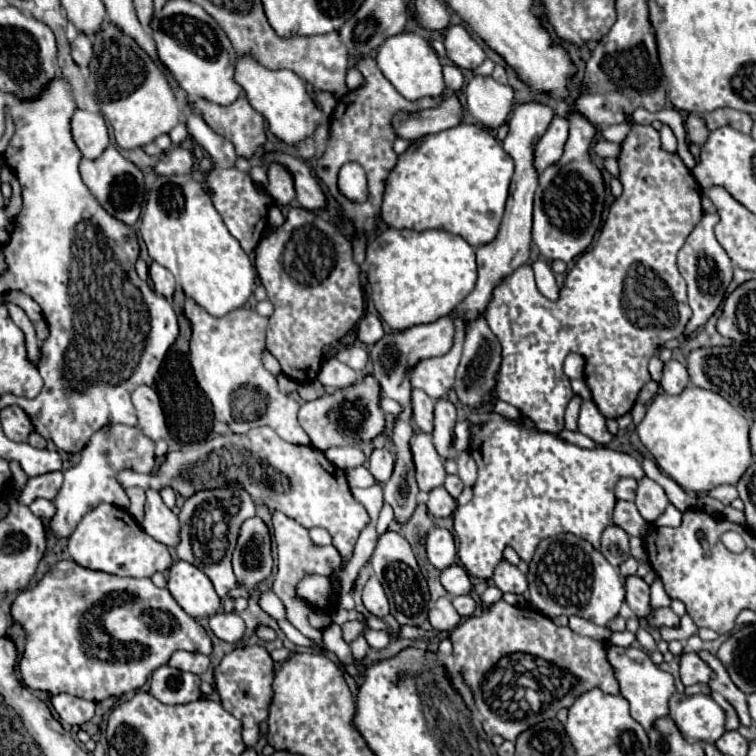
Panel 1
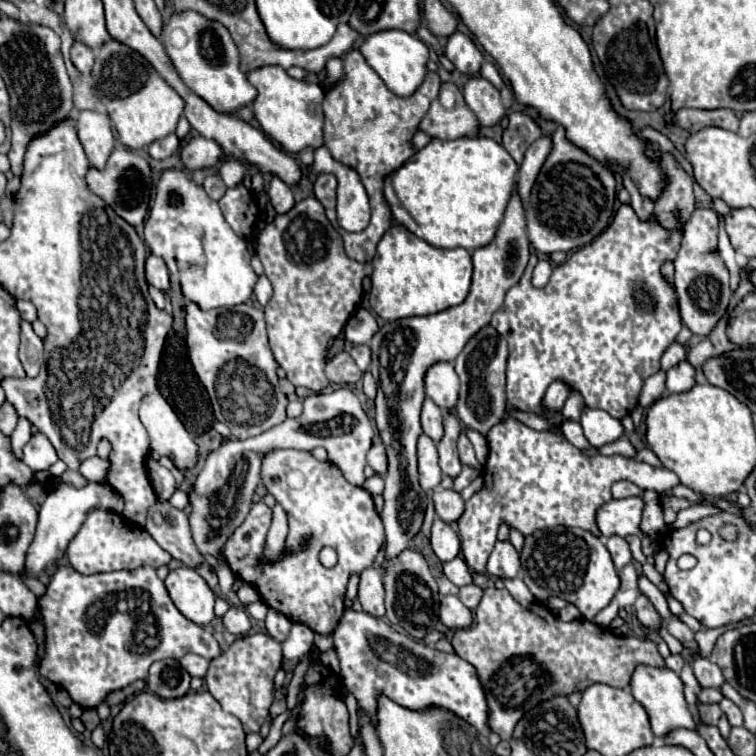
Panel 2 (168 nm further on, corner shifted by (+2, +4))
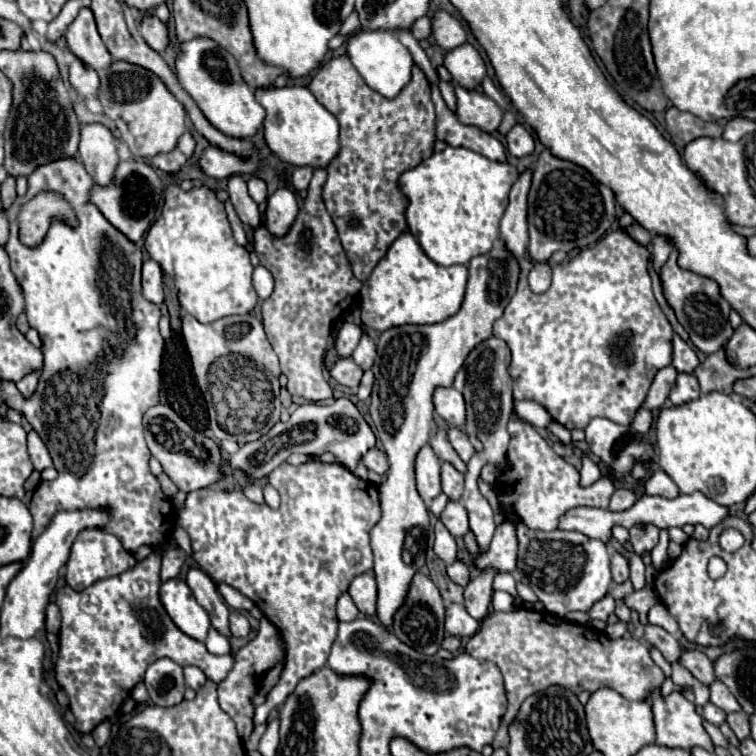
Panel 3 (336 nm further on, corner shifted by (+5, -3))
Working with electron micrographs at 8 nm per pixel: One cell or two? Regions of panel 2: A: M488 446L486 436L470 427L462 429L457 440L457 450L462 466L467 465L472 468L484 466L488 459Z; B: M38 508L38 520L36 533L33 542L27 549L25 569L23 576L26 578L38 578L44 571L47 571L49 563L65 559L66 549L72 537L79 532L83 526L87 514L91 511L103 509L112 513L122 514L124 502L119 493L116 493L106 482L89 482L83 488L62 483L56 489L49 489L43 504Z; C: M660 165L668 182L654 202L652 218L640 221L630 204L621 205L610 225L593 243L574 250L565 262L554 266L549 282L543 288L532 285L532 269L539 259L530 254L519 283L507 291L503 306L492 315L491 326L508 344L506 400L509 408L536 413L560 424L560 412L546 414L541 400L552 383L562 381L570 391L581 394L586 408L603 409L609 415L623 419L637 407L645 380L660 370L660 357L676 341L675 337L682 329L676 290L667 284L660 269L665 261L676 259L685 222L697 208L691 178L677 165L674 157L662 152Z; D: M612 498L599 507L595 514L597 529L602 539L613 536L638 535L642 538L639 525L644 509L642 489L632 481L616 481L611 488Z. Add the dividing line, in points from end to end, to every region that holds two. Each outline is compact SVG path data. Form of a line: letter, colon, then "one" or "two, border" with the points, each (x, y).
A: two, border (464, 428), (464, 432), (473, 447), (476, 460), (480, 465)
B: one
C: two, border (653, 216), (666, 230), (681, 230)
D: two, border (641, 494), (625, 498), (611, 498)

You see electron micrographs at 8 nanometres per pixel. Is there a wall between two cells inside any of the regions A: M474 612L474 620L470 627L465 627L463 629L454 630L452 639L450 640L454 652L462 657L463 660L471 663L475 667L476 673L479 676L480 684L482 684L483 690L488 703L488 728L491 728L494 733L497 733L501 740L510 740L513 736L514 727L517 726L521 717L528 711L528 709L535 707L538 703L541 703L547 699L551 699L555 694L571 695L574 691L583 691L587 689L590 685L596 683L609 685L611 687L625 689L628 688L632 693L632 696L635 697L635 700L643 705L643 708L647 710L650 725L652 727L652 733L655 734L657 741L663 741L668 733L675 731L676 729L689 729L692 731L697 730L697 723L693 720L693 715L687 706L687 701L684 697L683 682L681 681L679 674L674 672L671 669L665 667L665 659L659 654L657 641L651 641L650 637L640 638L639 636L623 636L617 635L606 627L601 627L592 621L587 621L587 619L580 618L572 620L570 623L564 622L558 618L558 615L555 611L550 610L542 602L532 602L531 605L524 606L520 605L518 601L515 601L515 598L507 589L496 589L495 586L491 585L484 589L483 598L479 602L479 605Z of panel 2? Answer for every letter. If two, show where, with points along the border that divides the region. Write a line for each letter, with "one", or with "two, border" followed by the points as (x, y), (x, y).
A: two, border (665, 667), (641, 664), (632, 674), (627, 685), (628, 687)

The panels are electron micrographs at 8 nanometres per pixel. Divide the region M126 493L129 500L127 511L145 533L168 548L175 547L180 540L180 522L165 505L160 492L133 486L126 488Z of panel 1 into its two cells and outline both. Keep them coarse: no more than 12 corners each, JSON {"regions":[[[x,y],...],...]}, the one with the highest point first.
{"regions":[[[142,487],[126,488],[128,512],[142,522],[146,503]],[[145,490],[140,527],[153,540],[175,547],[180,522],[161,494]]]}

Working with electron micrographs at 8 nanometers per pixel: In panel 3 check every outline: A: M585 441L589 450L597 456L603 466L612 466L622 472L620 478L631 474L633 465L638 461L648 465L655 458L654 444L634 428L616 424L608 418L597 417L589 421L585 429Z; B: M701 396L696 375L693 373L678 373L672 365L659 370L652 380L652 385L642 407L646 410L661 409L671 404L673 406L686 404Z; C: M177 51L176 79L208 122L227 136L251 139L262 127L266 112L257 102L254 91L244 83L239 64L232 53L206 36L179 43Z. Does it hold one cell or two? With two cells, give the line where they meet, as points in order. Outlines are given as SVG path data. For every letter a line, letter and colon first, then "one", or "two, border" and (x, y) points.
A: one
B: two, border (678, 373), (669, 389), (668, 403)
C: one

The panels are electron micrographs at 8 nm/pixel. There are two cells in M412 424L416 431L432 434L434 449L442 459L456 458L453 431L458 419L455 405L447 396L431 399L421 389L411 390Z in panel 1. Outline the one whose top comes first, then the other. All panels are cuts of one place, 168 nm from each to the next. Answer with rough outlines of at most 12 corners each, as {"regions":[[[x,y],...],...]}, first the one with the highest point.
{"regions":[[[412,388],[412,424],[432,434],[436,400]],[[447,396],[436,399],[432,440],[442,459],[456,458],[458,419]]]}

